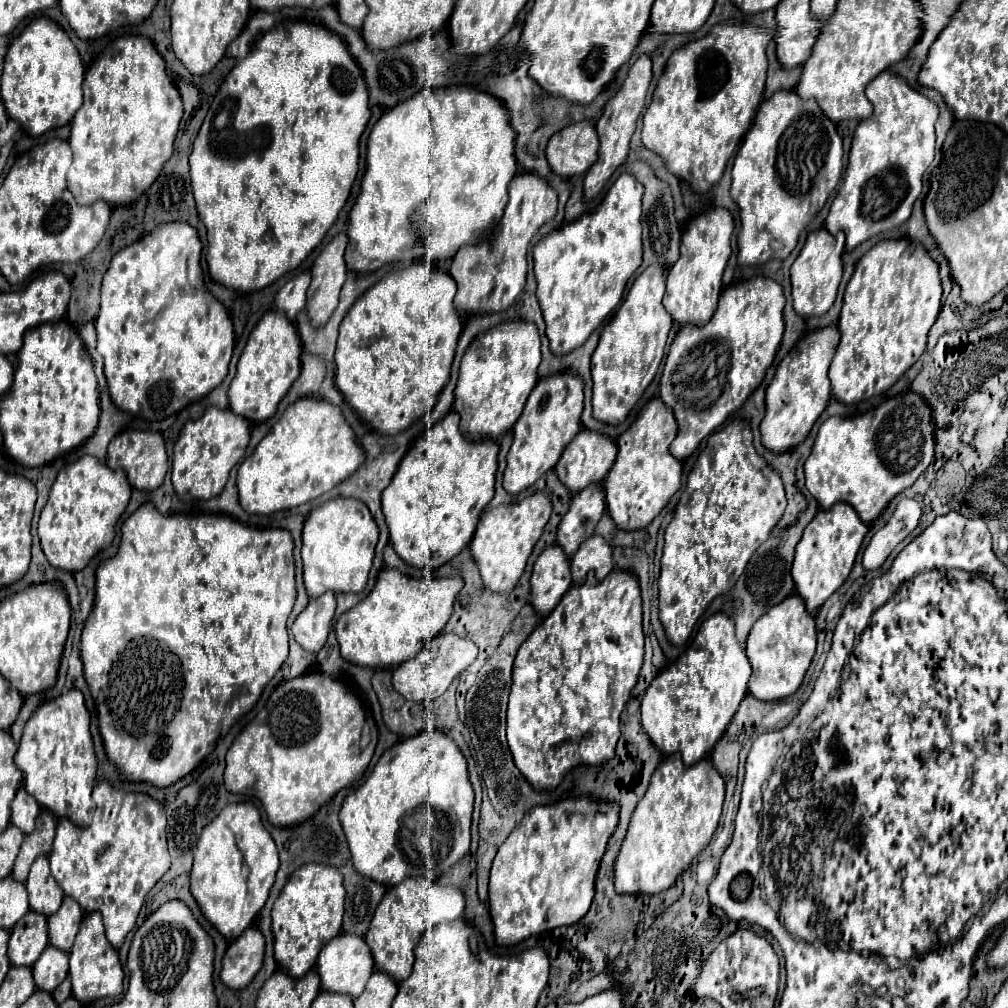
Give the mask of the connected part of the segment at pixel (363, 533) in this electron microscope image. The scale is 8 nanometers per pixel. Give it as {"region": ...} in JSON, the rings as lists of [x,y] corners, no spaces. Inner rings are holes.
{"region":[[[331,498],[313,508],[303,524],[303,580],[309,598],[323,592],[361,592],[367,586],[379,528],[365,504],[357,498]]]}

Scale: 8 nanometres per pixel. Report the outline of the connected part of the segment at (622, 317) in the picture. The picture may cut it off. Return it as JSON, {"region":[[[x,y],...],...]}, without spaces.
{"region":[[[645,268],[629,288],[627,298],[621,302],[609,324],[603,328],[591,358],[593,418],[599,422],[621,424],[655,378],[665,354],[667,334],[673,326],[673,318],[663,306],[663,296],[665,268]]]}

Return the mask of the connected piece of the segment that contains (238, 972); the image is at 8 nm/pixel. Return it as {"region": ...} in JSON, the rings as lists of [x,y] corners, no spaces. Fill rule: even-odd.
{"region":[[[247,928],[237,940],[233,940],[225,952],[221,982],[231,990],[241,990],[249,986],[253,976],[263,966],[265,938],[261,930]]]}

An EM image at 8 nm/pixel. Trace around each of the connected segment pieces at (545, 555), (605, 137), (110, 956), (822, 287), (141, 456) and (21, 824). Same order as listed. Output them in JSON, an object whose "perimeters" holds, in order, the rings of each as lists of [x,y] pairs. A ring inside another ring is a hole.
{"perimeters":[[[[559,546],[543,550],[533,566],[531,576],[531,604],[541,616],[549,616],[563,594],[571,588],[569,558]]],[[[639,56],[635,60],[635,64],[631,66],[629,76],[623,82],[621,90],[607,102],[607,106],[603,110],[603,116],[597,122],[597,134],[601,136],[599,138],[599,158],[589,168],[589,172],[585,174],[585,182],[583,182],[585,200],[593,200],[603,190],[603,186],[607,184],[611,174],[625,162],[629,142],[631,142],[631,136],[633,136],[635,126],[637,126],[637,118],[645,108],[645,96],[647,96],[649,84],[651,84],[651,58],[649,56]]],[[[99,912],[85,914],[81,922],[81,928],[75,936],[75,944],[69,952],[69,978],[73,982],[73,998],[81,1000],[81,1004],[89,1004],[105,996],[119,996],[123,992],[123,968],[117,952],[105,938],[103,918]]],[[[825,228],[815,230],[807,236],[801,254],[791,266],[791,284],[793,284],[793,310],[799,316],[823,316],[835,302],[839,282],[843,276],[841,252],[845,248],[845,233],[831,236]]],[[[125,430],[115,436],[108,446],[106,464],[112,470],[123,469],[133,488],[137,490],[157,490],[163,484],[167,474],[167,452],[159,432],[143,432],[143,430]],[[111,444],[111,445],[110,445]]],[[[19,788],[11,802],[11,824],[17,826],[23,834],[31,834],[35,830],[35,818],[39,816],[41,806],[25,788]]]]}

